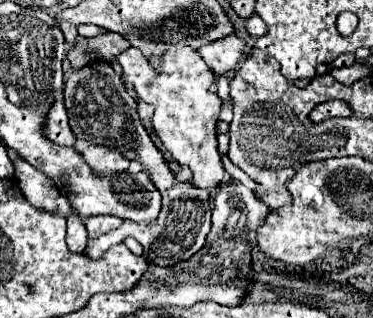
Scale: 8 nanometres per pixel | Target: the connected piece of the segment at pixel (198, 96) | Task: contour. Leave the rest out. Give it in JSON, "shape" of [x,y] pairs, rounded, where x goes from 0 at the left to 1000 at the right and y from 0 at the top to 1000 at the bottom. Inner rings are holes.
{"shape":[[[349,148],[311,186],[332,217],[327,248],[359,267],[375,311],[413,330],[408,387],[440,462],[461,481],[466,506],[515,538],[509,575],[536,594],[552,594],[558,613],[574,619],[579,594],[590,594],[595,582],[601,525],[590,506],[579,443],[579,381],[595,311],[558,286],[574,261],[568,217],[558,217],[531,160],[520,160],[515,148],[466,154],[413,192],[386,179],[375,154]]]}

